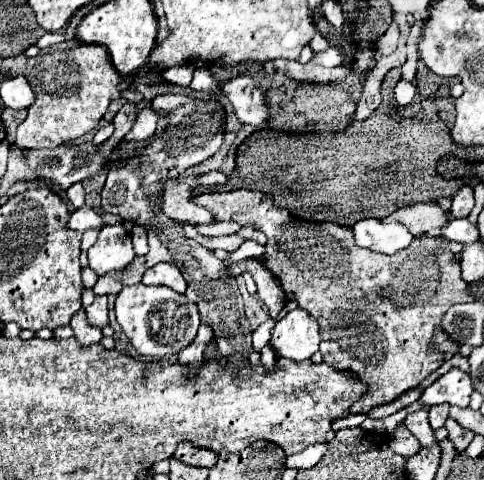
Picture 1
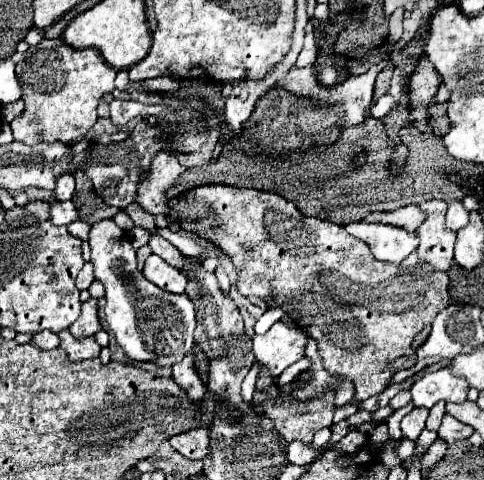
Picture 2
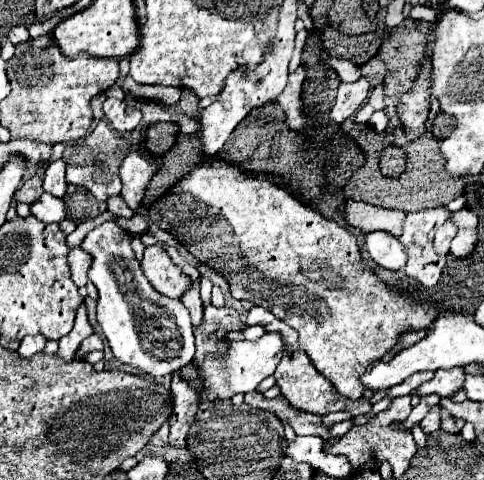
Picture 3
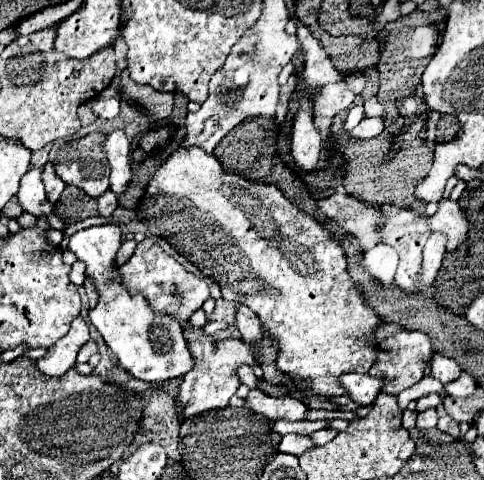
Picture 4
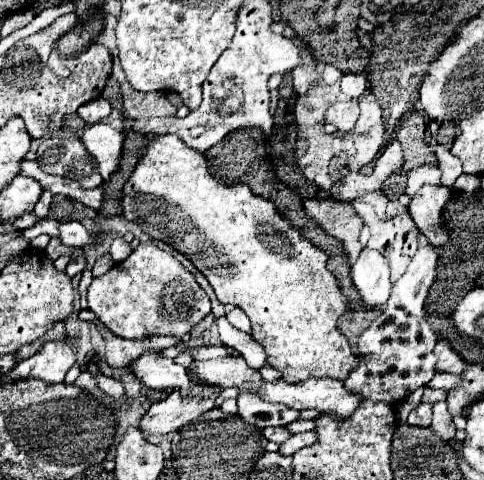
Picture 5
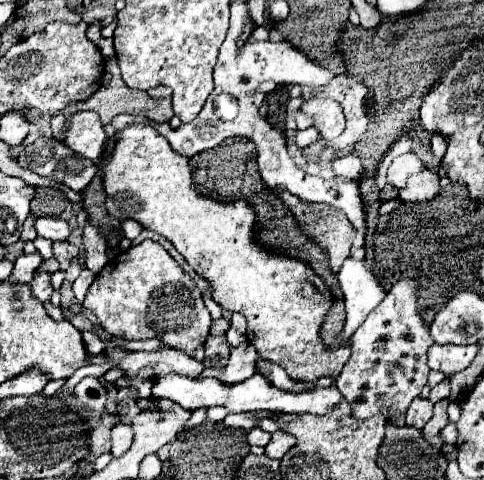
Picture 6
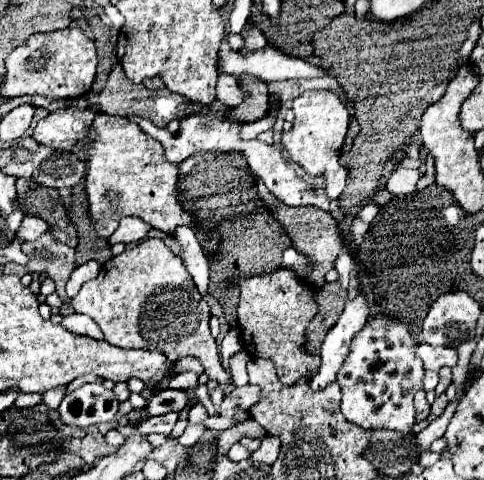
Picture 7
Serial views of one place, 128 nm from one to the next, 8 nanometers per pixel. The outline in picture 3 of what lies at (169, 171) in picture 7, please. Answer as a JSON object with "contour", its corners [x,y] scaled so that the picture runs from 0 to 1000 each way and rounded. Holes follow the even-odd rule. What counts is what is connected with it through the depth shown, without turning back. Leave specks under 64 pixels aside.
{"contour":[[[421,325],[417,338],[409,346],[401,346],[393,358],[384,358],[339,408],[331,408],[322,421],[310,425],[306,433],[306,458],[314,467],[322,467],[326,475],[351,483],[368,504],[380,508],[380,517],[409,538],[409,546],[434,554],[438,563],[446,563],[450,571],[459,571],[467,579],[467,588],[475,592],[475,613],[479,621],[488,625],[512,625],[521,633],[533,633],[541,642],[554,642],[566,658],[574,658],[583,671],[591,671],[599,683],[607,683],[616,692],[616,725],[628,729],[640,746],[640,754],[649,758],[649,767],[674,788],[682,792],[698,821],[723,829],[723,833],[740,833],[752,817],[752,804],[744,804],[744,792],[740,783],[752,779],[773,754],[781,754],[814,717],[818,717],[818,704],[822,696],[839,692],[839,688],[876,688],[893,675],[893,667],[901,667],[905,658],[905,646],[897,638],[884,638],[884,633],[860,633],[851,621],[835,621],[831,613],[822,613],[818,604],[806,604],[798,600],[781,575],[769,571],[764,558],[752,558],[752,550],[744,550],[744,525],[740,525],[740,513],[736,513],[736,496],[707,471],[698,471],[694,463],[661,450],[657,442],[640,438],[636,429],[620,425],[612,413],[603,413],[595,404],[595,396],[587,396],[583,388],[550,375],[550,371],[525,371],[525,367],[508,367],[504,358],[488,354],[483,346],[467,342],[463,333],[455,329],[438,329],[438,325]]]}

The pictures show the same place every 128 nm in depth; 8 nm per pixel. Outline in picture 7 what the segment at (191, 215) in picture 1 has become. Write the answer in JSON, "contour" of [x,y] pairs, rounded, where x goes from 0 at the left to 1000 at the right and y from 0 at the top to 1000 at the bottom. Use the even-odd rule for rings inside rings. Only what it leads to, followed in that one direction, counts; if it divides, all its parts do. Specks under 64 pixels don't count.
{"contour":[[[124,225],[116,233],[103,233],[95,246],[79,250],[74,267],[66,271],[66,288],[79,300],[112,313],[145,313],[157,296],[178,288],[194,242],[198,233],[186,225]]]}

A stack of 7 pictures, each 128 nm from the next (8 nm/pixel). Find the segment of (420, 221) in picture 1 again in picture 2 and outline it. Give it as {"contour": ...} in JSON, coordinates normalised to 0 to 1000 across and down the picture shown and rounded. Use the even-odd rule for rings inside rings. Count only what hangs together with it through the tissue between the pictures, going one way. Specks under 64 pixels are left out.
{"contour":[[[839,429],[814,442],[764,442],[760,450],[748,454],[748,463],[785,463],[785,467],[810,467],[822,475],[835,475],[843,483],[855,483],[868,467],[868,458],[876,458],[876,446],[868,442],[864,429]]]}

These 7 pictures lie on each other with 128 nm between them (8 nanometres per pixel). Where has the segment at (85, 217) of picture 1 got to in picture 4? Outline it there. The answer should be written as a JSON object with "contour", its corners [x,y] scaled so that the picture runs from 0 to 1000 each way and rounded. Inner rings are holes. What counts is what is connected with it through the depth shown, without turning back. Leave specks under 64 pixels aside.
{"contour":[[[70,350],[45,367],[33,413],[37,413],[37,425],[45,429],[45,438],[58,446],[83,450],[83,446],[107,442],[107,425],[95,417],[95,400],[91,400],[87,350]]]}

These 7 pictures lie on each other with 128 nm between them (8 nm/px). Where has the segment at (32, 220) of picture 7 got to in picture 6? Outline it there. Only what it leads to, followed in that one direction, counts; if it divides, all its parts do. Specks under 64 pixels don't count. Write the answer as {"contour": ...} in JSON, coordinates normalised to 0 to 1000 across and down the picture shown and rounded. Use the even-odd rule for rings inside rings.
{"contour":[[[74,454],[70,475],[79,492],[99,496],[99,500],[136,500],[145,488],[140,467],[124,454]]]}

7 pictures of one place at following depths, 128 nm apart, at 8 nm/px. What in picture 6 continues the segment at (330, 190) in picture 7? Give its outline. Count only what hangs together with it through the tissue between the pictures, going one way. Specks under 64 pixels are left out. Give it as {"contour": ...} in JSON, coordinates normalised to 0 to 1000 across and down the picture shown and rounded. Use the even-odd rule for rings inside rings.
{"contour":[[[682,204],[628,208],[620,229],[649,250],[645,263],[661,275],[661,292],[624,308],[624,321],[632,329],[657,329],[665,313],[678,304],[678,296],[694,292],[711,275],[711,254],[715,254],[711,229],[694,208],[682,208]]]}

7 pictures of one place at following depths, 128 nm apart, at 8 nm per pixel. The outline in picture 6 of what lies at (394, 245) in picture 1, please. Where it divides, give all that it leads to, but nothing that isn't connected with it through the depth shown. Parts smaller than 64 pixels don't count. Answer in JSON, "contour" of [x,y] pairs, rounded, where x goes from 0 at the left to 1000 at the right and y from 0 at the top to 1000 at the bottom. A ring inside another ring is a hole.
{"contour":[[[719,538],[707,550],[694,579],[715,629],[715,671],[698,708],[715,717],[756,658],[793,625],[798,600],[773,579],[769,563],[760,563],[752,546],[731,538]]]}

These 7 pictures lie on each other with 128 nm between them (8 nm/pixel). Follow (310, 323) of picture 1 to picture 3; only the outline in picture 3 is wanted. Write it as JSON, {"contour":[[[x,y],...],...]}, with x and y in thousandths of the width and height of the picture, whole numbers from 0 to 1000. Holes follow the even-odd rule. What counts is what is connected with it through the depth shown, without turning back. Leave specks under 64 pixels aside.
{"contour":[[[545,696],[541,704],[512,713],[479,713],[479,708],[459,708],[467,713],[467,738],[430,738],[409,763],[409,788],[417,796],[417,813],[409,821],[409,833],[471,833],[483,821],[517,817],[525,813],[550,783],[558,783],[570,771],[570,758],[579,754],[583,742],[583,704],[579,696]]]}

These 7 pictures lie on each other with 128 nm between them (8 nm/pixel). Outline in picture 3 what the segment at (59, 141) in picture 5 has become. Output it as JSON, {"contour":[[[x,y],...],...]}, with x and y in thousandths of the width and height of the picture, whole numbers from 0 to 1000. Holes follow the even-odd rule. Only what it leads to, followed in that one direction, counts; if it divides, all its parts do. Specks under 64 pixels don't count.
{"contour":[[[207,250],[202,263],[194,267],[194,275],[186,275],[169,296],[140,304],[128,317],[128,333],[136,338],[136,379],[182,392],[198,417],[223,417],[227,408],[240,408],[252,392],[248,367],[244,367],[244,346],[248,346],[248,333],[256,329],[260,308],[269,308],[269,304],[273,304],[269,292],[248,288],[244,279],[236,279],[223,267],[219,250]]]}

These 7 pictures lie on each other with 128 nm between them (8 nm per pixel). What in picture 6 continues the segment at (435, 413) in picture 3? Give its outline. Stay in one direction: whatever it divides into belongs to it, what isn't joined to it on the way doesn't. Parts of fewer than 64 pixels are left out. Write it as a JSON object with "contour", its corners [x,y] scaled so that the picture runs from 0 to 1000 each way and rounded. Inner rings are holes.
{"contour":[[[855,829],[855,838],[847,842],[847,850],[839,858],[839,883],[855,888],[855,892],[872,892],[893,871],[893,850],[897,850],[897,842],[888,833]]]}

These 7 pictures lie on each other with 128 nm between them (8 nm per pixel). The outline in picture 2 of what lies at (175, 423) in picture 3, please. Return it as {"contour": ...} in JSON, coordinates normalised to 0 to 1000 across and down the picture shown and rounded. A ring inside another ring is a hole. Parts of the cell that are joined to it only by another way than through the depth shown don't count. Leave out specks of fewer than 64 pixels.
{"contour":[[[397,733],[372,758],[355,763],[355,788],[384,817],[384,825],[397,833],[397,842],[413,842],[421,833],[426,804],[417,800],[417,792],[409,788],[409,779],[401,771],[401,738]],[[401,888],[384,900],[372,900],[372,904],[355,908],[351,929],[384,954],[417,958],[426,946],[434,946],[430,896],[426,896],[426,888]]]}

